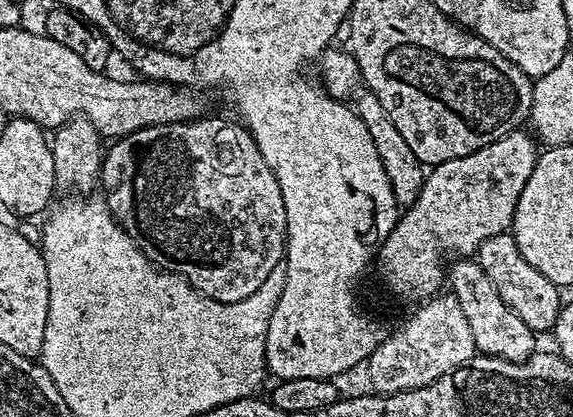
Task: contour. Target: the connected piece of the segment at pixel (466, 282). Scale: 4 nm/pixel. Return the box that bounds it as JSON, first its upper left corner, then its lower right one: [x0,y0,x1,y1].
[448,259,536,364]

